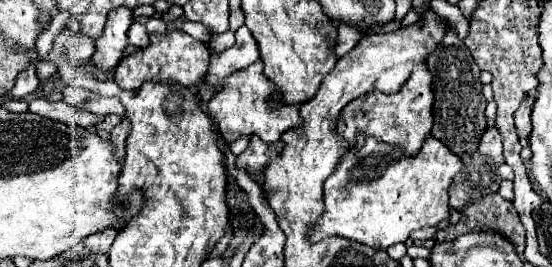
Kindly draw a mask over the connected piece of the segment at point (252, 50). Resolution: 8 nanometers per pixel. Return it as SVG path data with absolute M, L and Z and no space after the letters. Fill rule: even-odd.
M241 26L235 32L235 44L211 58L207 80L213 86L219 86L219 82L225 76L229 76L235 70L247 68L257 60L257 56L259 56L259 48L255 44L255 38L251 36L251 32L247 32L247 26Z

